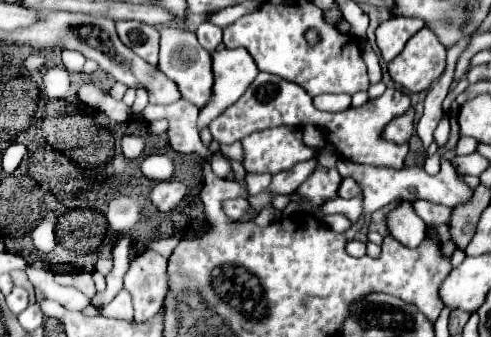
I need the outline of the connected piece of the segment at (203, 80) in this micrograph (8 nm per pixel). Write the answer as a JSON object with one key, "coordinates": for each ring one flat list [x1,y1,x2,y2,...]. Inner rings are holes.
{"coordinates":[[162,29,160,31,160,61,158,67,164,75,168,75,172,81,176,81,182,97,190,103,194,103,198,109,206,107,206,103,212,99,212,59,210,53,204,51,196,39,196,35,188,29]]}

